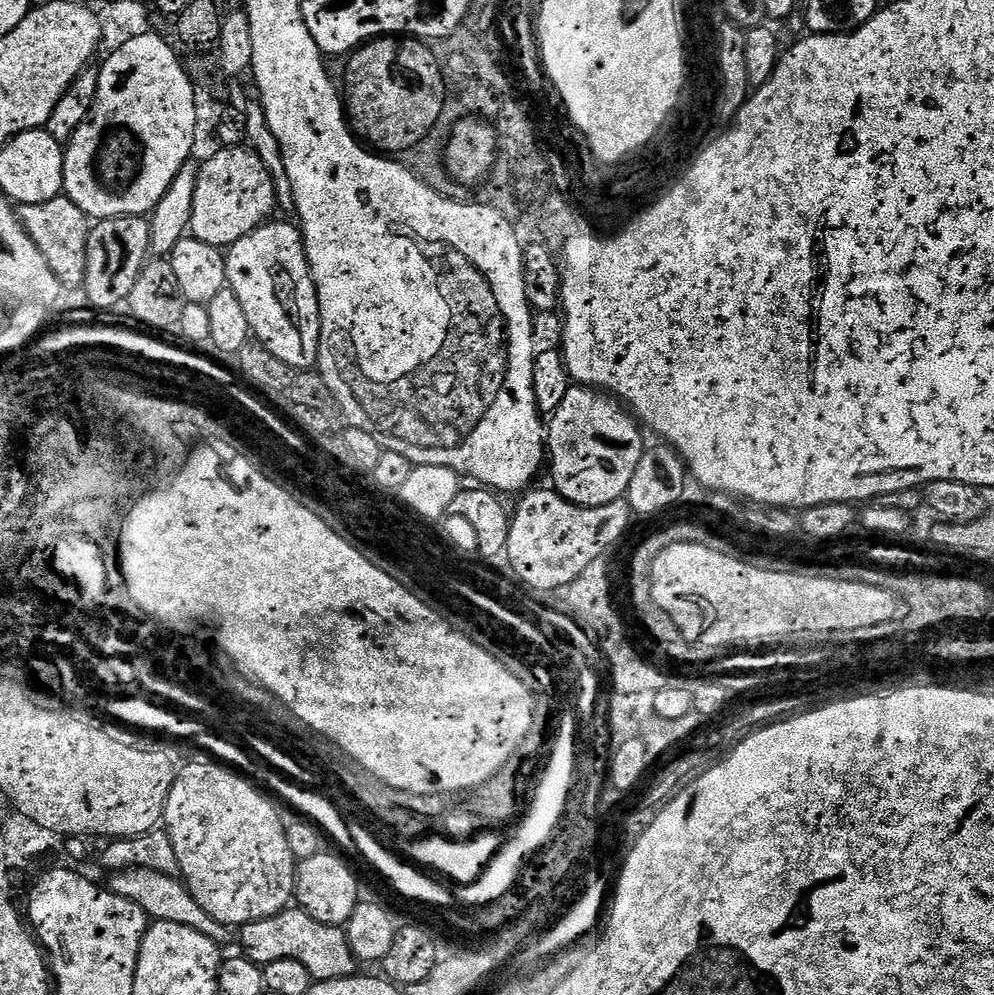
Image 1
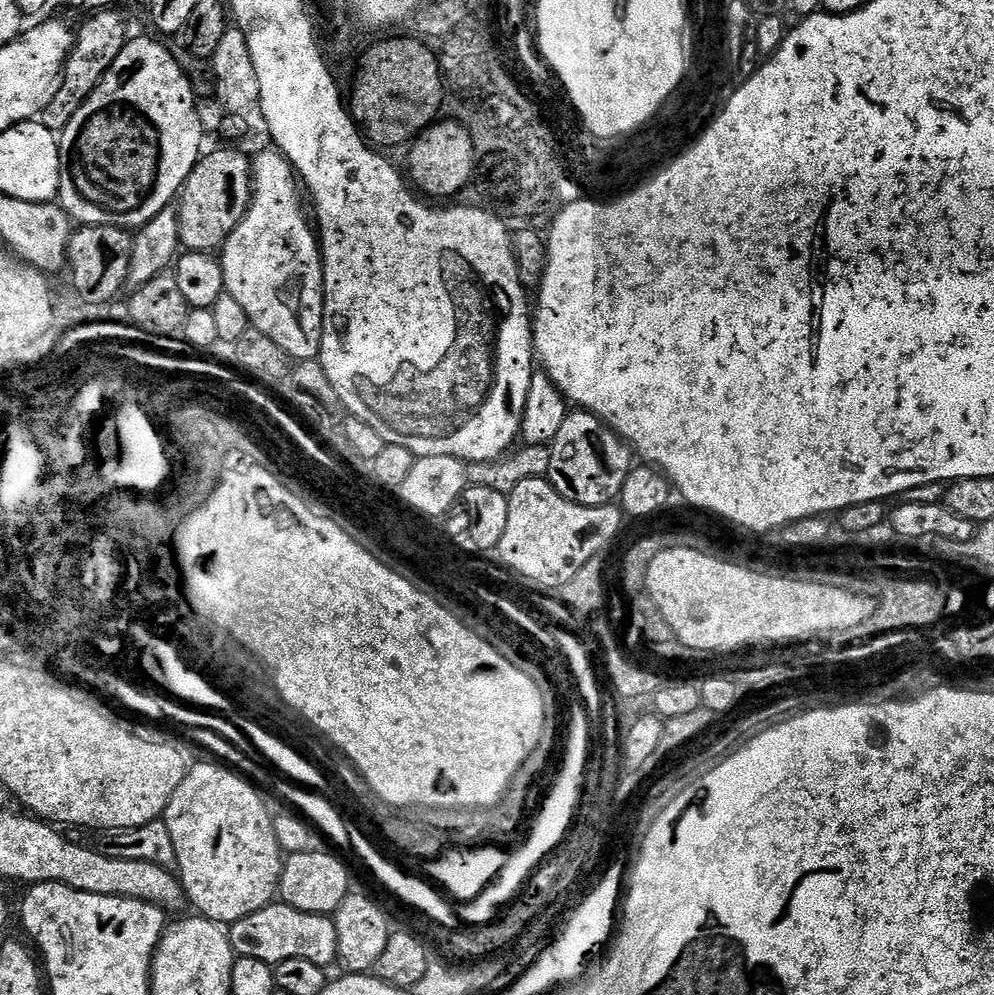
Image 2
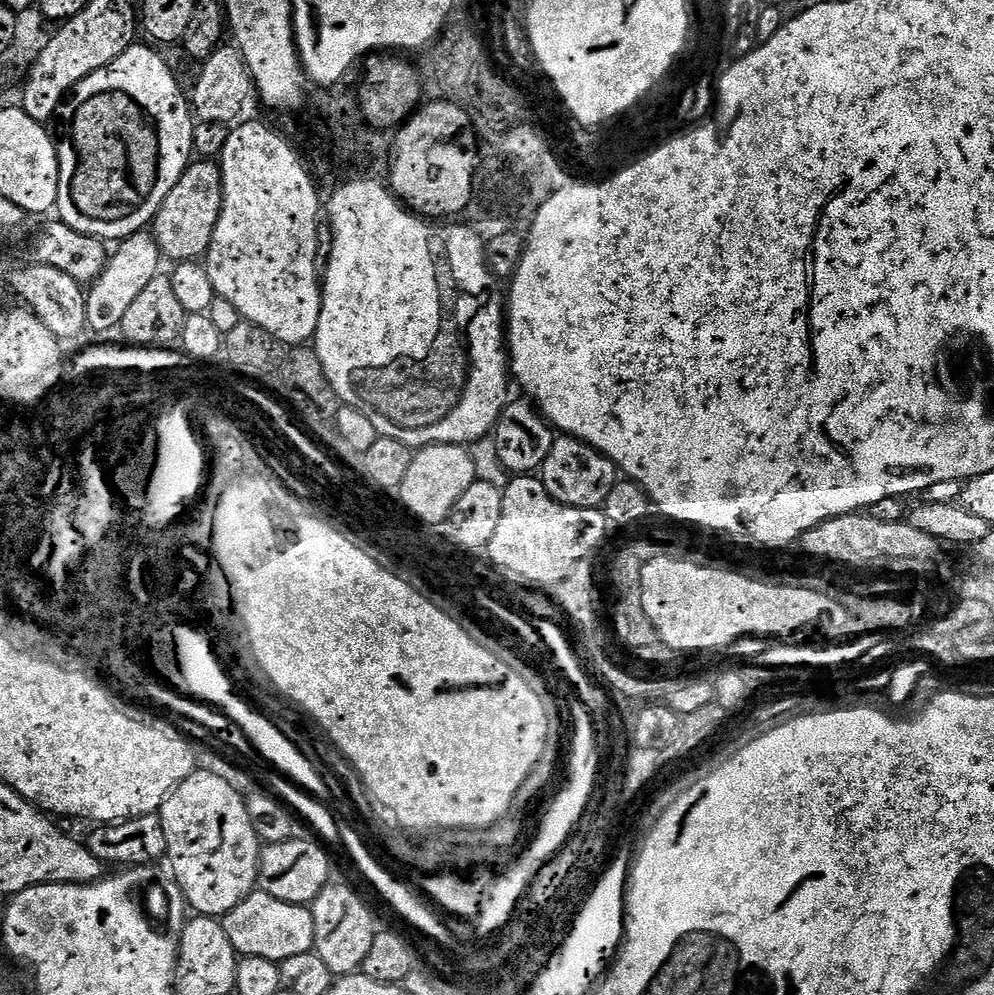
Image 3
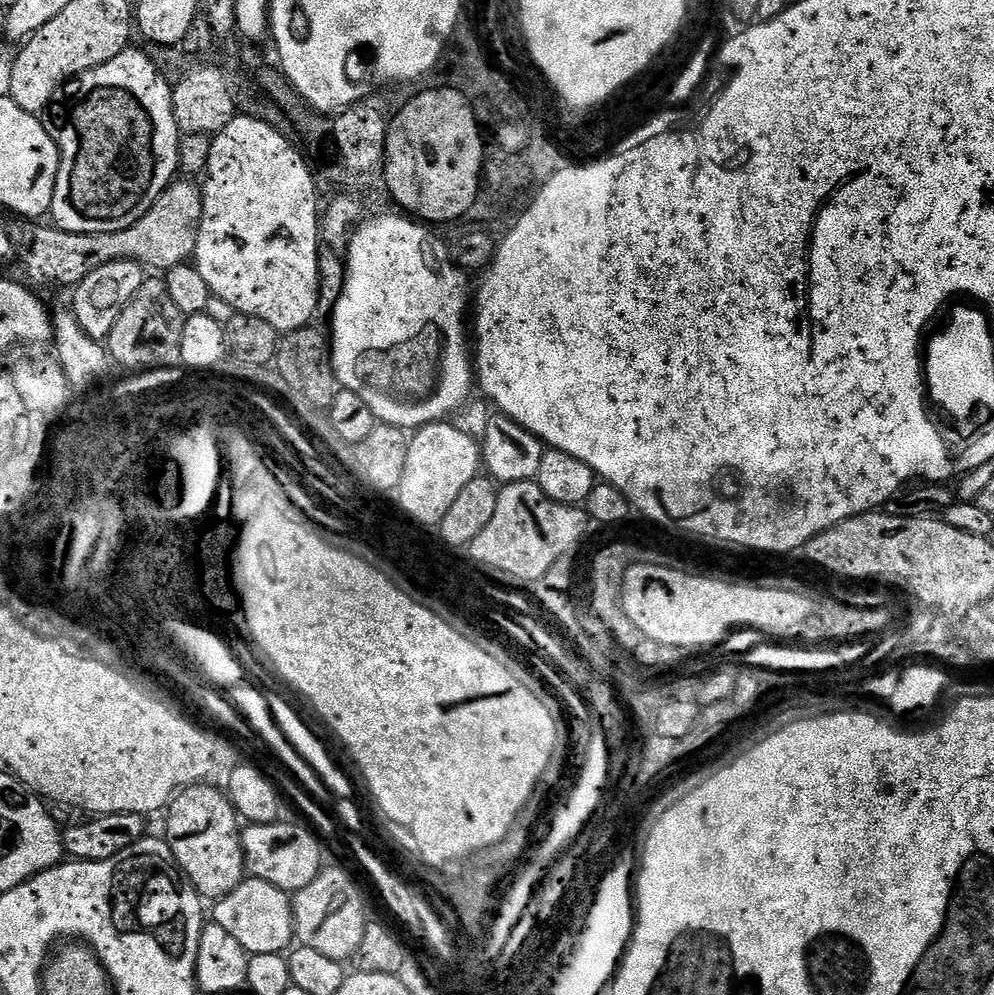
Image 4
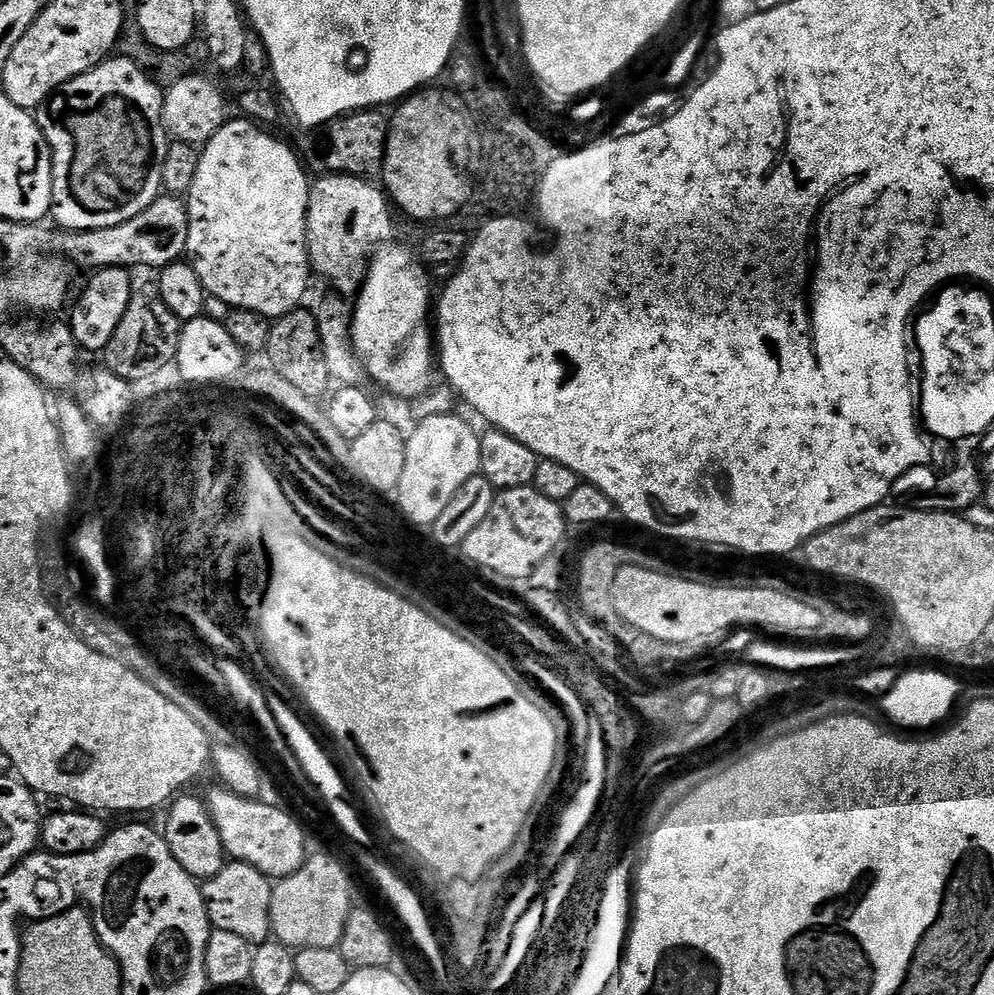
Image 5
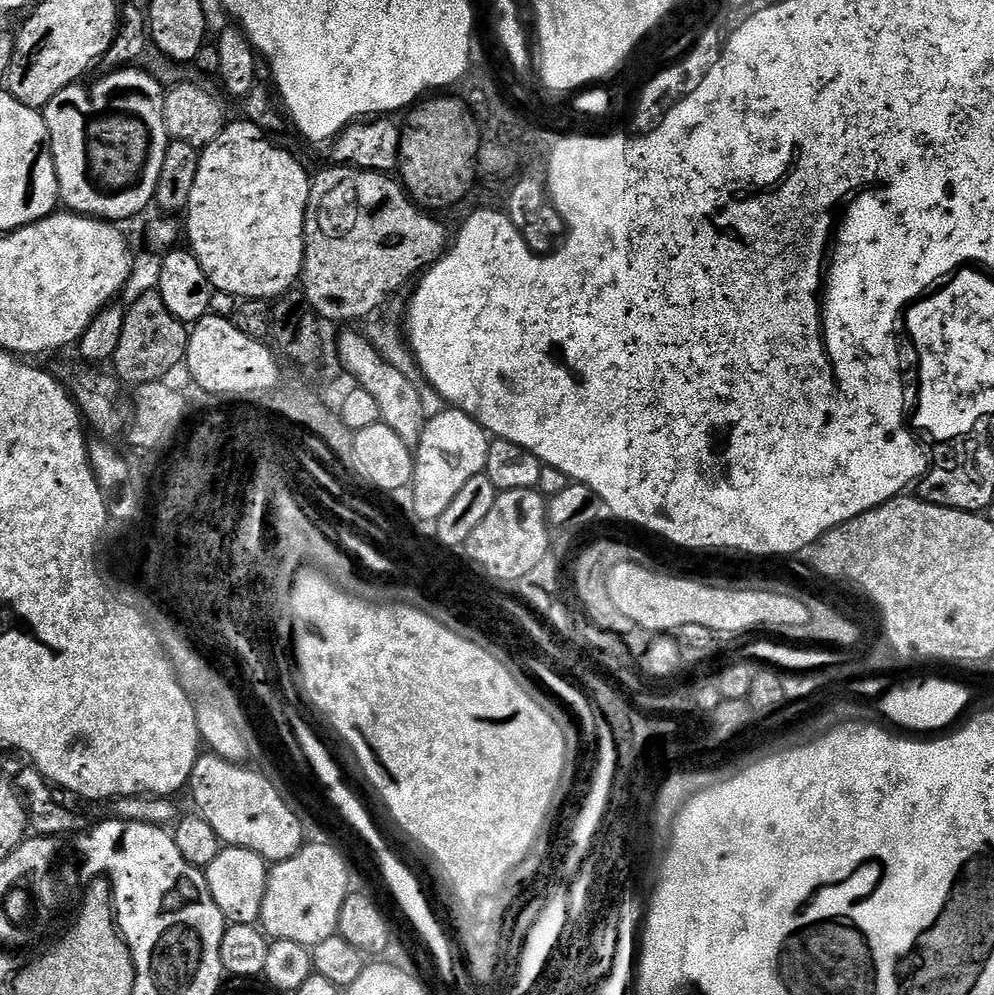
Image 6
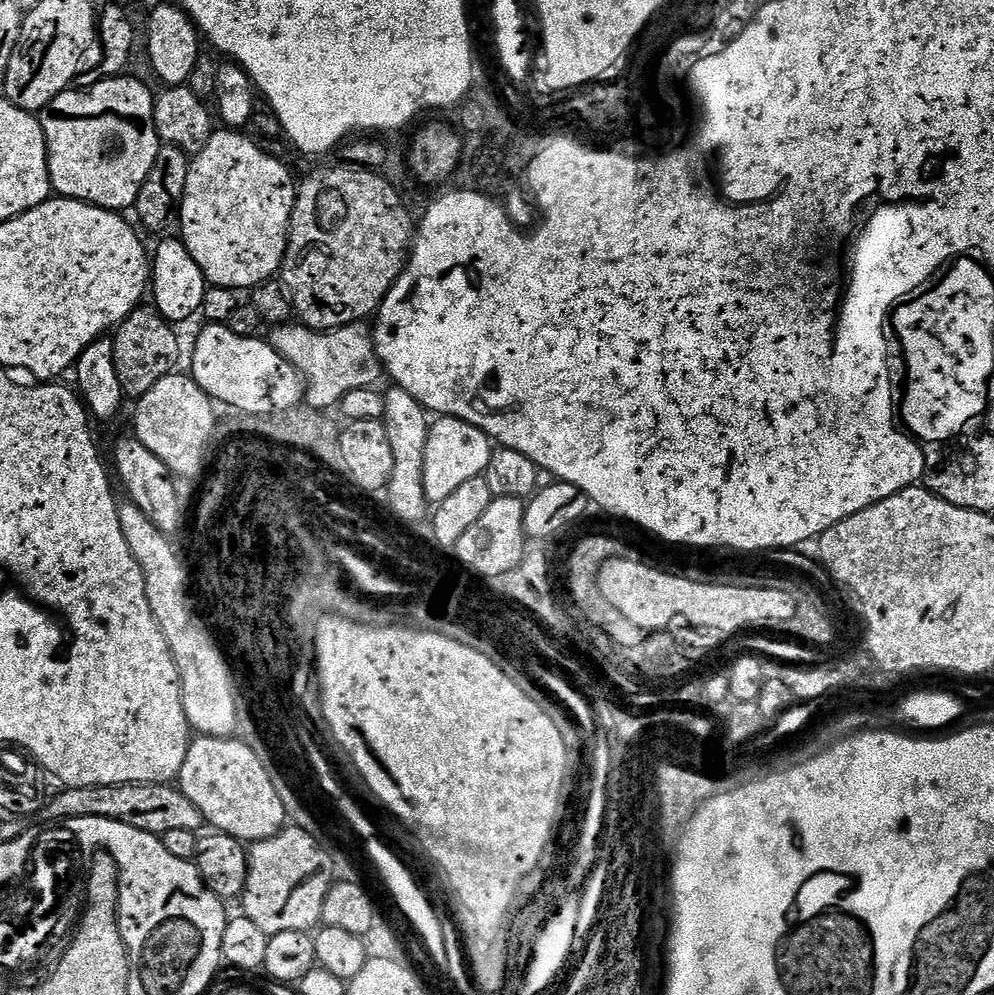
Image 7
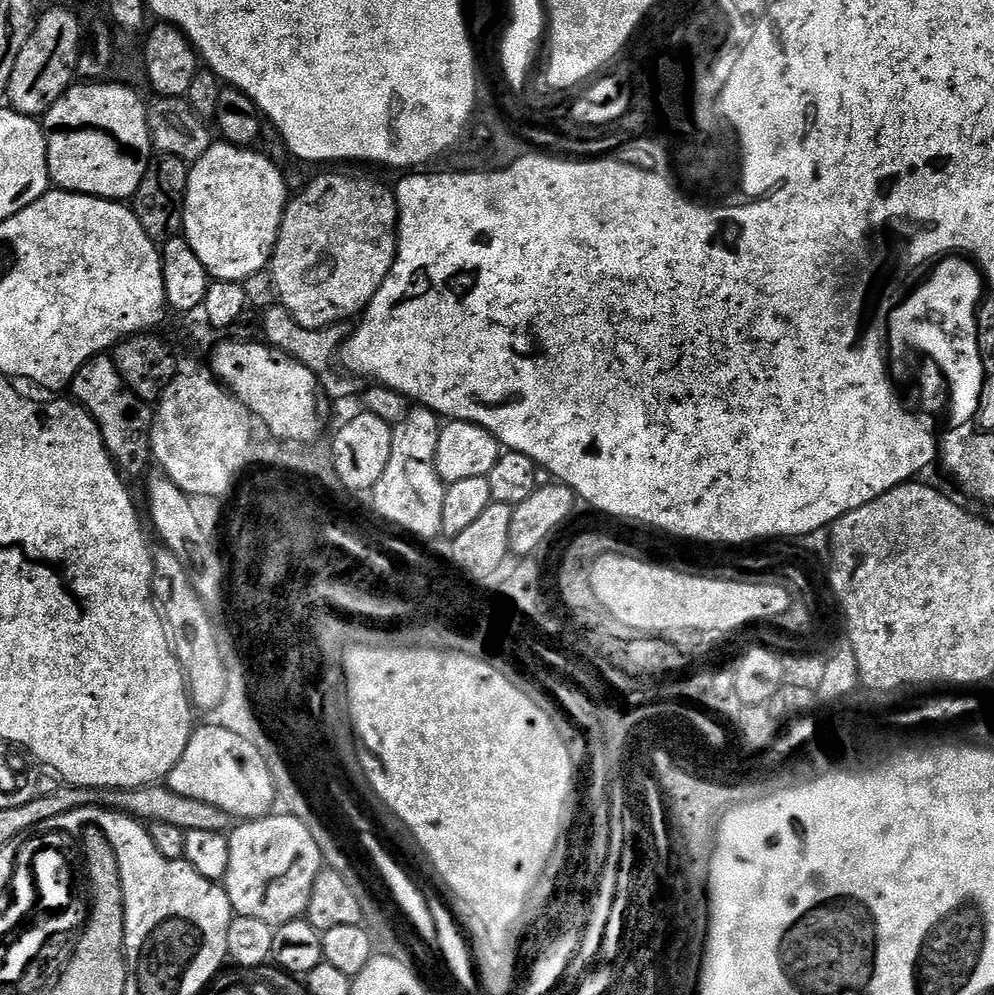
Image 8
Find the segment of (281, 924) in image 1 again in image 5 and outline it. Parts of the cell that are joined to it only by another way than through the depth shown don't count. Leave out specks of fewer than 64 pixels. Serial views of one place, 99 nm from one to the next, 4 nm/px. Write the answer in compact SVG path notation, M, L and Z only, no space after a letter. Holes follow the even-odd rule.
M239 862L225 863L224 869L210 880L203 881L204 905L213 929L226 934L238 934L253 946L269 943L272 931L273 881L254 866Z

